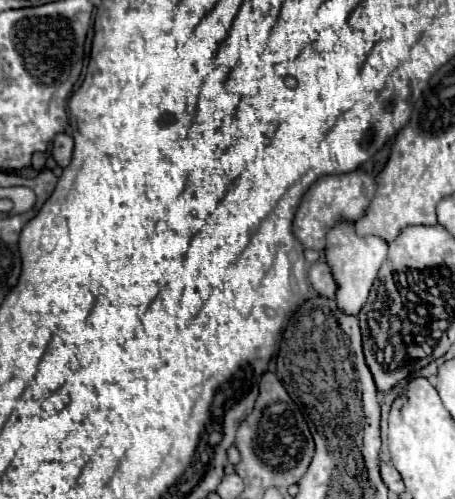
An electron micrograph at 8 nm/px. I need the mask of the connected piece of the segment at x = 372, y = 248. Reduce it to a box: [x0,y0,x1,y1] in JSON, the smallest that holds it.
[325,220,387,314]

